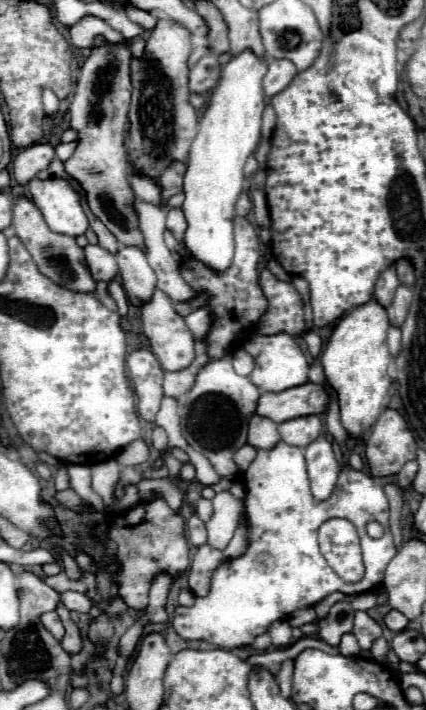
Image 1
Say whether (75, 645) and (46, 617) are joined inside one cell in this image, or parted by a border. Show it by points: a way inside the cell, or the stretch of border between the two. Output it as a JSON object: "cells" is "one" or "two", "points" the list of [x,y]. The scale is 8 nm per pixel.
{"cells":"two","points":[[55,611],[59,615],[59,618],[61,619],[61,622],[64,626],[64,636],[63,639],[60,641]]}

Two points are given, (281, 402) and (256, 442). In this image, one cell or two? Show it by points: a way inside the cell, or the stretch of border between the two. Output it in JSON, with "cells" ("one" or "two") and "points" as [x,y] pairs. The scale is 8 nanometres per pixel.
{"cells":"two","points":[[255,414],[258,414],[259,416],[264,416],[265,418],[268,418],[269,420],[276,422],[278,425]]}

